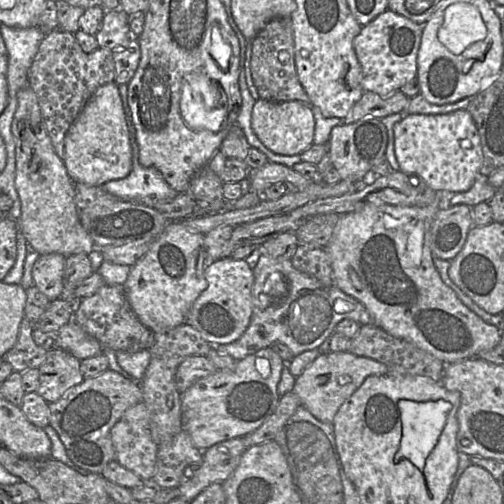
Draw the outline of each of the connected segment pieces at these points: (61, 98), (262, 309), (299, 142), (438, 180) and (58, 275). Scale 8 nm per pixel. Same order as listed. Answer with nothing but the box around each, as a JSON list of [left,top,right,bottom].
[[28,29,114,159],[213,253,373,361],[252,98,315,156],[393,109,483,193],[32,254,66,301]]

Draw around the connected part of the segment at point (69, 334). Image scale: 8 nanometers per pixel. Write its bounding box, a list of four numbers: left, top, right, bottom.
[55,321,103,360]

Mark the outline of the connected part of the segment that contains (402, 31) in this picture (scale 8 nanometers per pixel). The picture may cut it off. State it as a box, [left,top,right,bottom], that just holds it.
[353,10,423,96]

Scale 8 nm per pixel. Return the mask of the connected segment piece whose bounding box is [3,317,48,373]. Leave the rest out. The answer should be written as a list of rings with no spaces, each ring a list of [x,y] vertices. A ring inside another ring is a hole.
[[[24,317],[14,346],[3,356],[16,372],[39,368],[46,358],[48,351],[38,346],[33,339],[34,328],[34,324]]]

